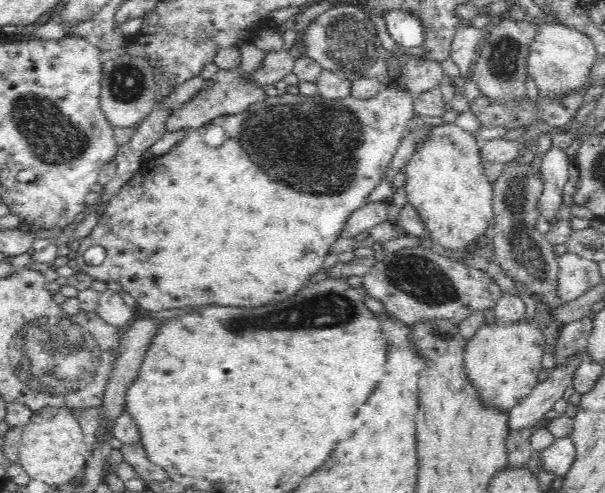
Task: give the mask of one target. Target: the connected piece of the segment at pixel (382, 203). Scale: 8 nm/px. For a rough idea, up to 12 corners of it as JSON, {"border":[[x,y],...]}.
{"border":[[374,200],[355,210],[340,237],[355,237],[388,221],[388,202]]}

